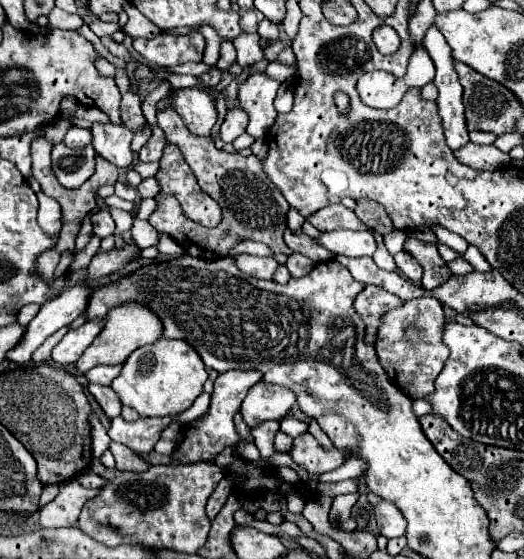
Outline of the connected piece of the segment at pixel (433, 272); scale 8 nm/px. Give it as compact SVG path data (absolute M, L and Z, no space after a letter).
M408 237L404 241L404 251L414 255L414 259L422 265L424 269L424 277L422 277L422 287L424 289L434 289L438 287L442 281L450 279L450 269L446 267L446 263L442 261L436 245L432 243L424 243L418 241L414 237Z

